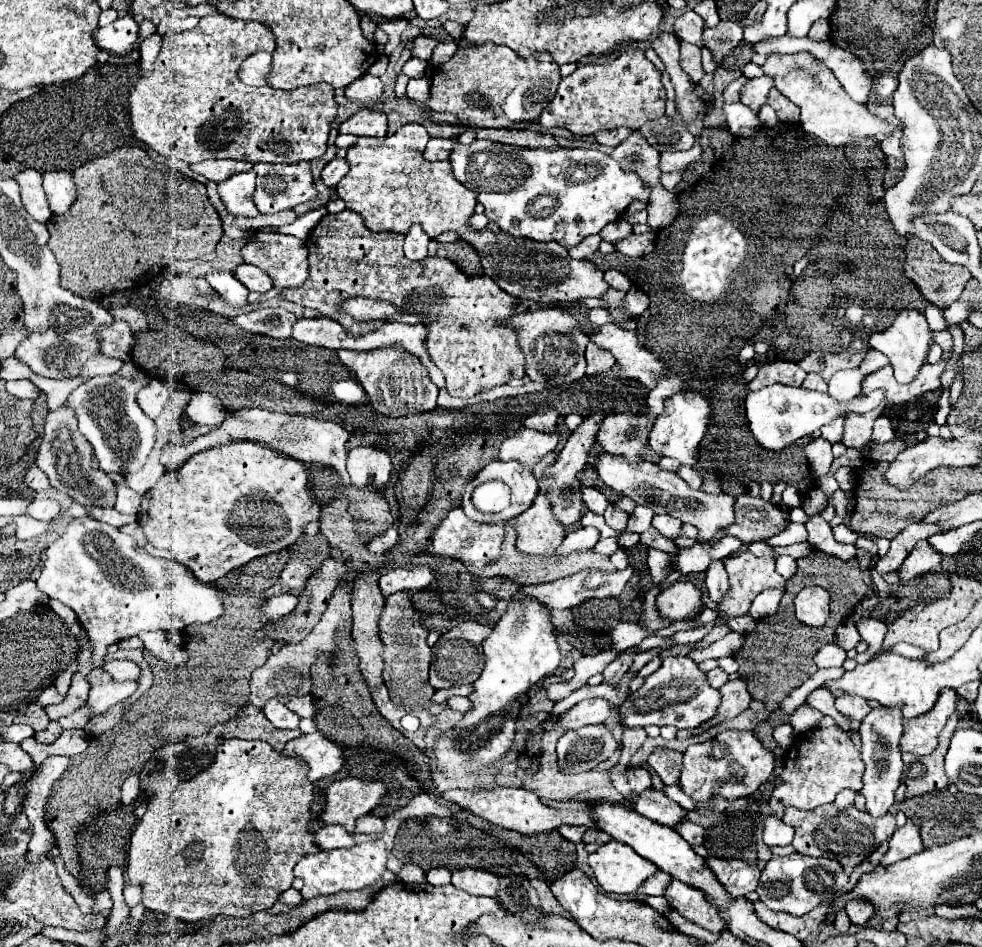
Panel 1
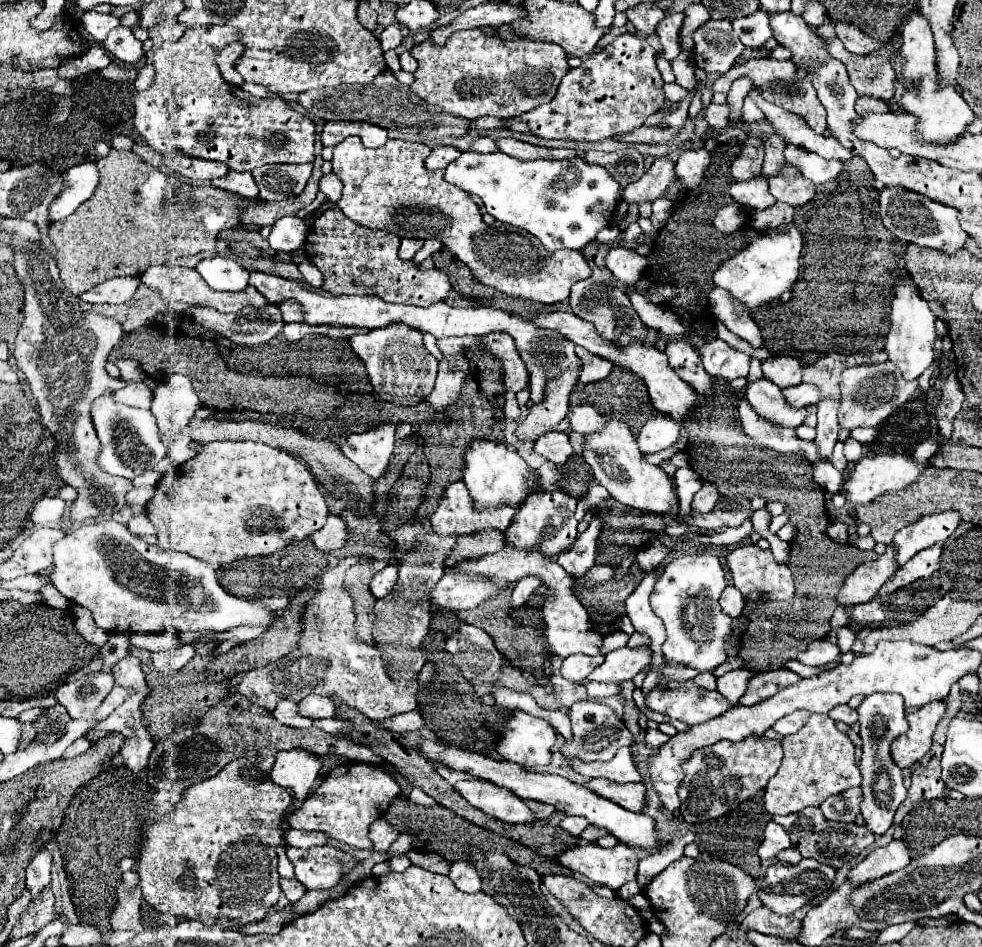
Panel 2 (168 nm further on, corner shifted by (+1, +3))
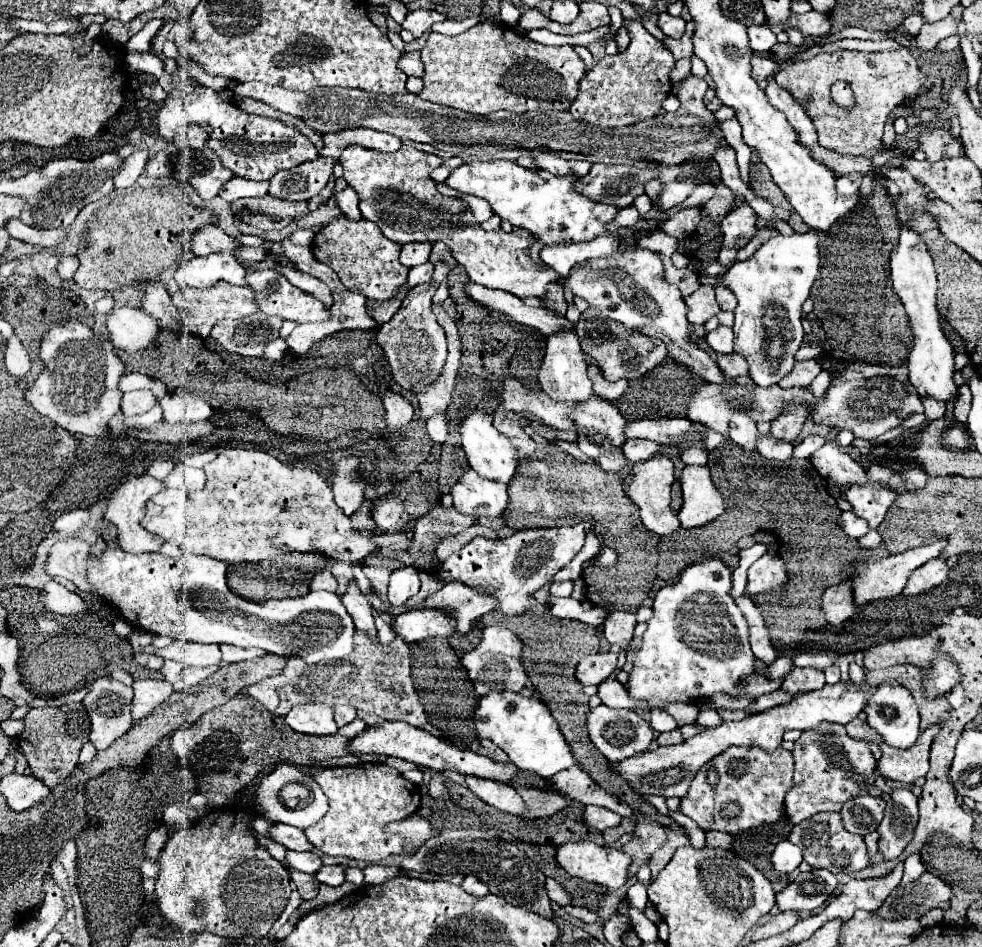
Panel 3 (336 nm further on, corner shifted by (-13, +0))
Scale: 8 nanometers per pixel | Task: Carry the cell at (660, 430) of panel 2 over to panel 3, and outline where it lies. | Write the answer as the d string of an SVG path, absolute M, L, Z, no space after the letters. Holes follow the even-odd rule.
M636 438L636 440L626 440L626 444L624 444L624 454L628 456L630 462L644 462L660 452L662 452L662 446L652 440L638 440Z

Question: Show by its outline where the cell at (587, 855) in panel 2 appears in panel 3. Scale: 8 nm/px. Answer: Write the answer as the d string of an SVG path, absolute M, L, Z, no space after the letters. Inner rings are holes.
M588 840L566 842L566 844L558 846L556 860L570 876L576 876L576 878L582 878L588 882L596 882L608 890L616 890L628 882L628 868L632 864L632 858L628 854L624 854L622 850L610 848L610 846L598 846Z

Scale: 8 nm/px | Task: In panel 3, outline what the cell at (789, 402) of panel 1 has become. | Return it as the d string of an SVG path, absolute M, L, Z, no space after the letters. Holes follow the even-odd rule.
M808 230L804 234L774 236L760 246L750 260L734 262L722 276L704 276L702 284L724 286L738 298L734 310L734 350L740 352L750 364L752 380L762 386L774 386L794 366L794 354L804 338L802 330L802 304L810 294L812 282L820 268L818 234Z

